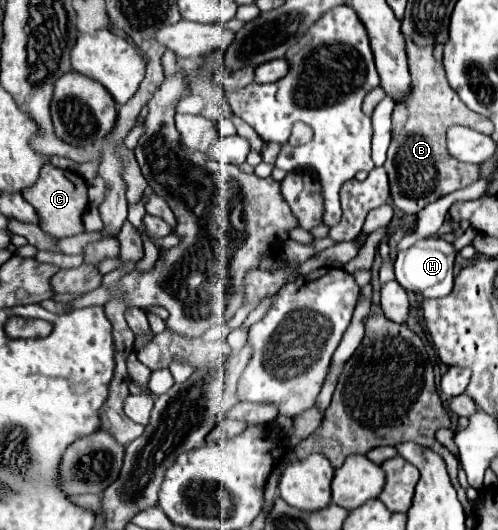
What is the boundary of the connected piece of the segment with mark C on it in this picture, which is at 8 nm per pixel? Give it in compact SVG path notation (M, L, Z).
M48 162L42 166L38 180L32 186L24 188L22 196L28 204L34 206L34 210L38 214L40 230L52 234L54 238L64 238L64 236L74 236L74 234L84 232L82 212L88 204L88 196L86 196L84 180L80 176L76 176L74 172L60 170Z

